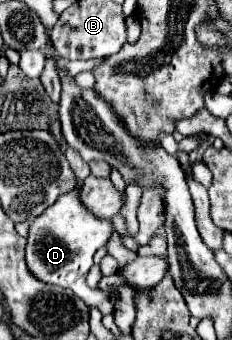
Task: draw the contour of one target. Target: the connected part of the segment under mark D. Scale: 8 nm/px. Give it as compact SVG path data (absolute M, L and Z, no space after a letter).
M79 188L59 196L55 204L47 208L41 216L37 216L31 222L29 236L27 236L27 250L25 250L25 260L33 276L47 284L57 284L63 288L73 290L85 304L97 306L101 314L111 314L115 306L115 296L111 302L111 294L101 294L93 292L89 286L85 286L85 276L89 268L93 266L93 254L107 246L113 234L113 222L107 218L97 218L91 214L85 204L79 198Z

